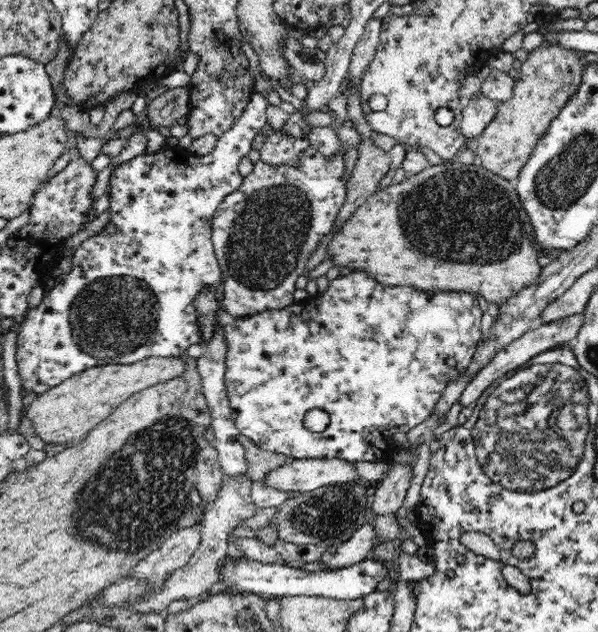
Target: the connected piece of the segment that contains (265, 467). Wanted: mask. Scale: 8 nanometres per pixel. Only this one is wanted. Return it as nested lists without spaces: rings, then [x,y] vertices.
[[[238,435],[238,442],[244,448],[248,464],[247,474],[251,477],[252,481],[262,481],[269,471],[291,460],[288,456],[261,449],[258,445],[254,444],[254,441],[249,440],[244,435]]]

